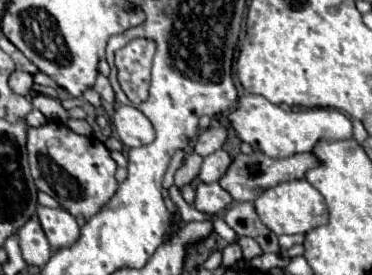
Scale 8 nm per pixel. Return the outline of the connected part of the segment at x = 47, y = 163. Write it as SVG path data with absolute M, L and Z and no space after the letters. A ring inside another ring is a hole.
M50 121L38 129L28 129L26 149L28 149L28 163L32 169L32 177L34 177L36 187L40 191L48 193L52 199L56 199L60 203L60 207L66 209L74 217L82 217L88 221L112 199L112 195L118 189L116 161L110 157L110 151L106 149L106 145L102 141L98 141L96 137L86 137L86 135L74 133L64 123Z

